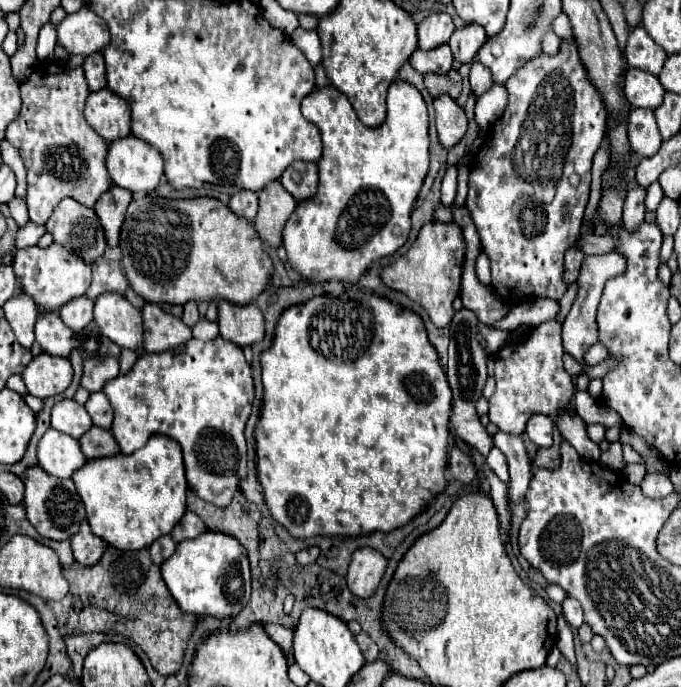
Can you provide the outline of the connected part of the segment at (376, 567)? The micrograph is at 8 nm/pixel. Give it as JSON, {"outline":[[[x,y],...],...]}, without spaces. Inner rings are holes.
{"outline":[[[360,548],[352,554],[352,562],[346,574],[350,592],[358,598],[368,598],[374,594],[384,570],[386,558],[374,548]]]}

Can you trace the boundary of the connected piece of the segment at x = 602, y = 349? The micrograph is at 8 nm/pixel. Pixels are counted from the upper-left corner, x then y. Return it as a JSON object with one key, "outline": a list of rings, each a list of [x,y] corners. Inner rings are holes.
{"outline":[[[600,342],[596,346],[592,346],[584,355],[584,360],[590,366],[596,365],[606,359],[606,346],[602,346]]]}

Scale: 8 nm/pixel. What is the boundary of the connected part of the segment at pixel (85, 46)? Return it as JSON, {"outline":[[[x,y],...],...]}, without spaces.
{"outline":[[[82,6],[78,12],[68,14],[64,22],[56,26],[58,44],[72,56],[90,56],[94,52],[100,52],[106,42],[110,42],[108,26],[102,22],[100,16],[96,16],[88,6]]]}

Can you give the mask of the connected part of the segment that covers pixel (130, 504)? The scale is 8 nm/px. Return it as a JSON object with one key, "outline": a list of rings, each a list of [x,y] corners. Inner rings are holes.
{"outline":[[[152,434],[152,438],[132,454],[88,460],[82,470],[72,474],[72,480],[94,534],[120,550],[148,548],[154,538],[170,534],[186,512],[188,482],[184,476],[182,450],[174,438],[164,434]]]}

